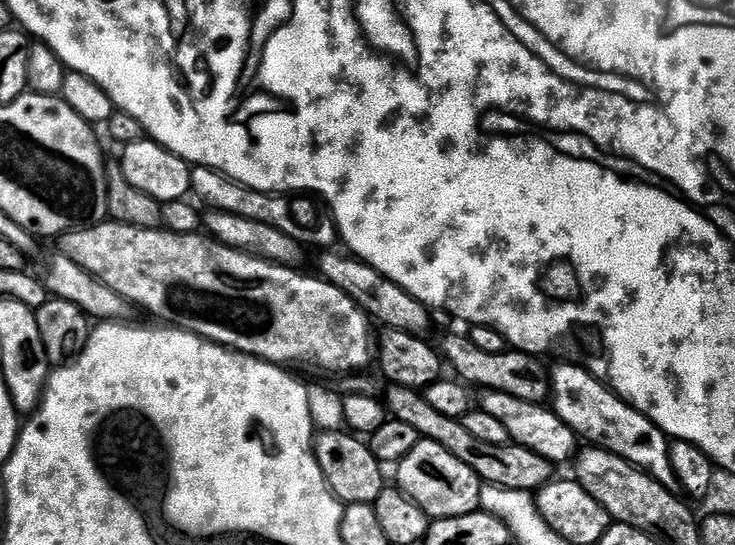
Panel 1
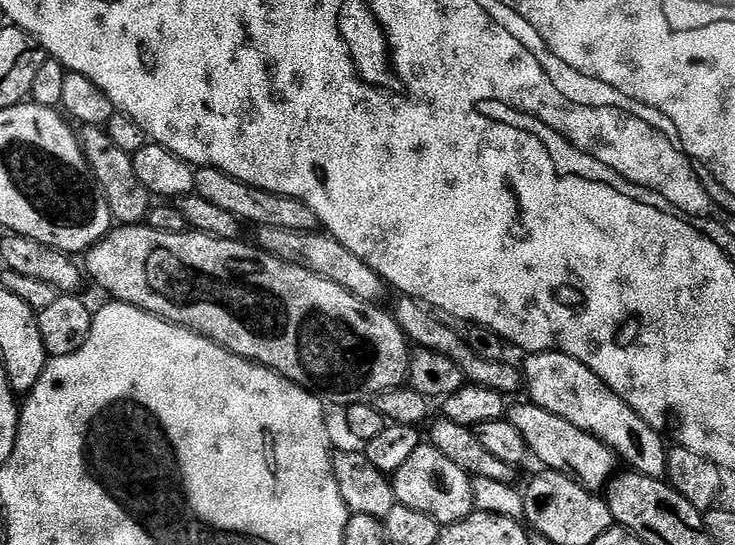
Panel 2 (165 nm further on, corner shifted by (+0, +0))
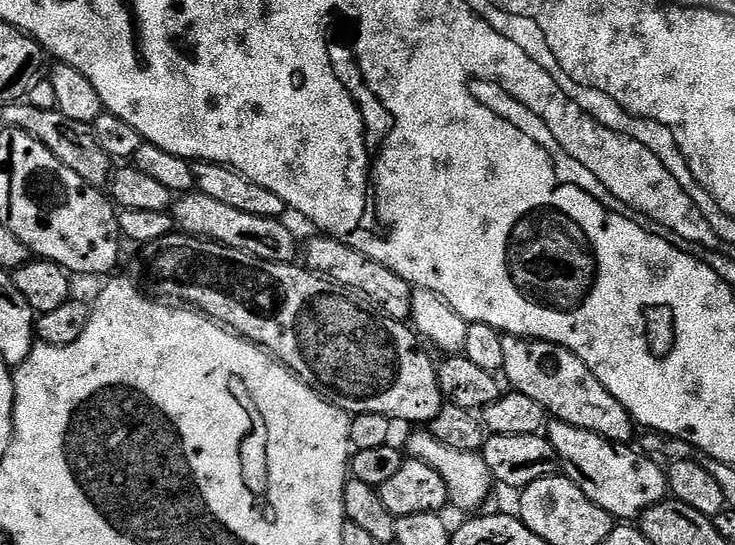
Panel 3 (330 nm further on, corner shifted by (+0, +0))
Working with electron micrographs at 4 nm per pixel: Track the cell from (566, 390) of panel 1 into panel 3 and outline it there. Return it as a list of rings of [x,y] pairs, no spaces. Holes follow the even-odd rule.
[[[505,335],[502,351],[506,357],[503,379],[507,383],[509,380],[515,391],[534,398],[549,417],[566,422],[570,426],[578,426],[582,430],[590,430],[614,444],[633,443],[632,415],[621,406],[618,398],[614,398],[614,394],[610,394],[610,390],[606,390],[606,386],[602,386],[602,382],[598,382],[598,378],[592,373],[590,366],[582,362],[582,358],[578,358],[570,350],[559,348],[556,344],[522,336]]]

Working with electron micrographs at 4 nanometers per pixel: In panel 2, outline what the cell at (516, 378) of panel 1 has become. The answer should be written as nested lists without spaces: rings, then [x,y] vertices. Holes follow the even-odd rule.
[[[400,296],[397,301],[396,308],[394,307],[396,325],[404,331],[405,336],[417,349],[425,348],[426,350],[434,350],[438,354],[446,354],[446,358],[450,358],[454,362],[458,362],[458,366],[462,366],[465,381],[471,382],[473,385],[489,387],[490,390],[503,394],[521,391],[522,372],[517,365],[515,368],[514,365],[508,364],[509,362],[504,360],[483,360],[478,358],[474,354],[474,350],[470,350],[463,335],[457,329],[455,332],[454,329],[447,328],[443,324],[445,321],[435,311],[425,307],[421,301],[412,300],[409,296]]]

